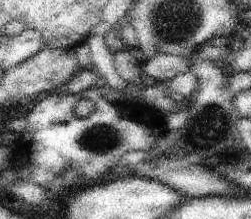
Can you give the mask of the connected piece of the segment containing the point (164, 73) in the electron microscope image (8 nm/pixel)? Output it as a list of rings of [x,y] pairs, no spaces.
[[[157,54],[153,59],[143,62],[144,77],[151,76],[159,81],[170,82],[177,74],[189,72],[191,57],[175,54]]]

